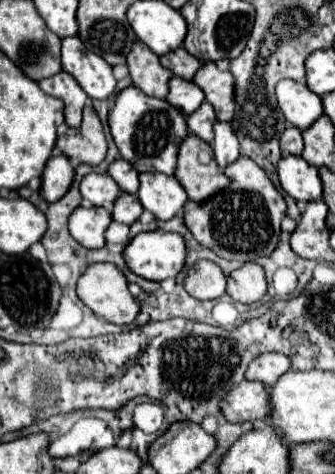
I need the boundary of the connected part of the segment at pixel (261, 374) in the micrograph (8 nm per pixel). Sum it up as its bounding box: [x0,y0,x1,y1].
[246,353,290,385]

